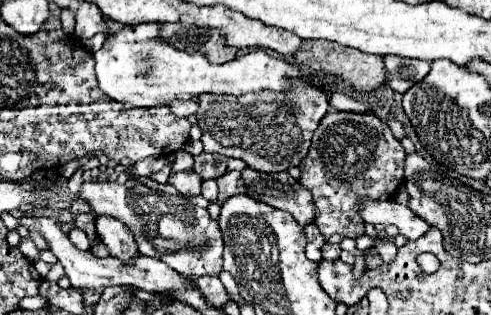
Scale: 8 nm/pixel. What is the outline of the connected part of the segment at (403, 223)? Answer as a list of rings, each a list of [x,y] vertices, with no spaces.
[[[368,199],[364,201],[360,215],[366,223],[372,223],[372,225],[396,225],[408,241],[420,239],[430,229],[430,225],[424,219],[420,219],[416,213],[410,211],[410,207],[400,205],[392,199],[386,199],[386,201]]]

